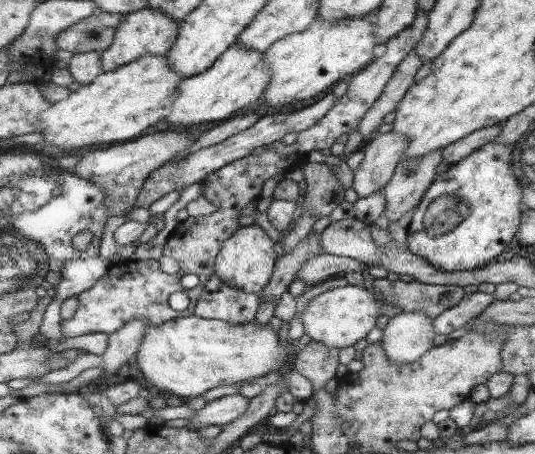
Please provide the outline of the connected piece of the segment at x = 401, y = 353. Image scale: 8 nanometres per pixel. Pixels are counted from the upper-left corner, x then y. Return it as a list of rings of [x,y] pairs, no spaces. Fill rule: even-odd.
[[[400,312],[390,318],[381,339],[390,361],[414,363],[434,347],[434,317],[424,312]]]

